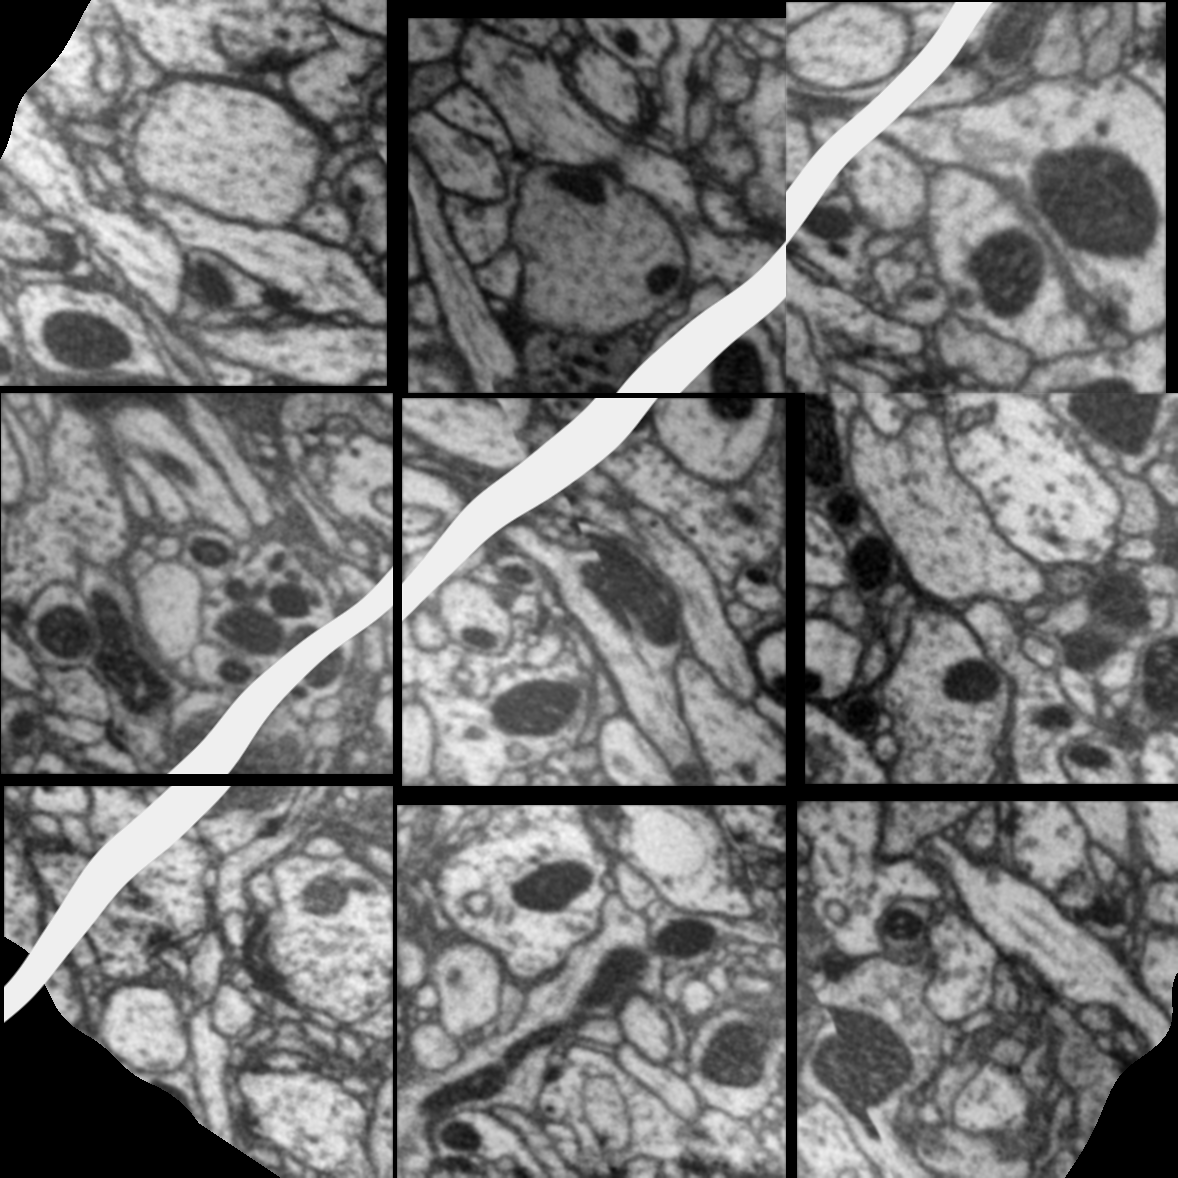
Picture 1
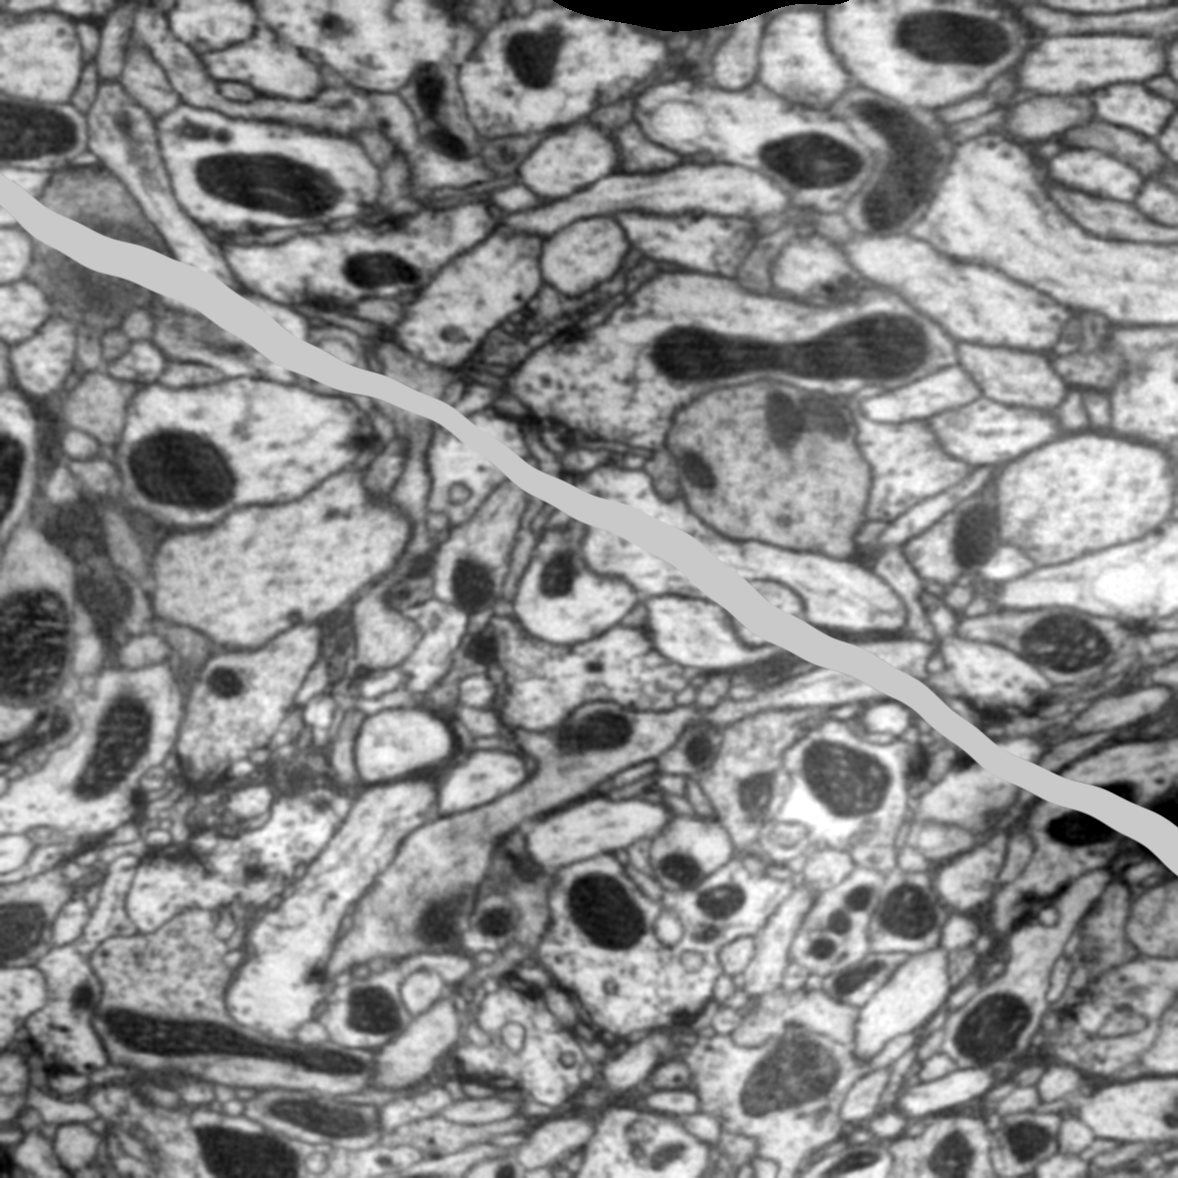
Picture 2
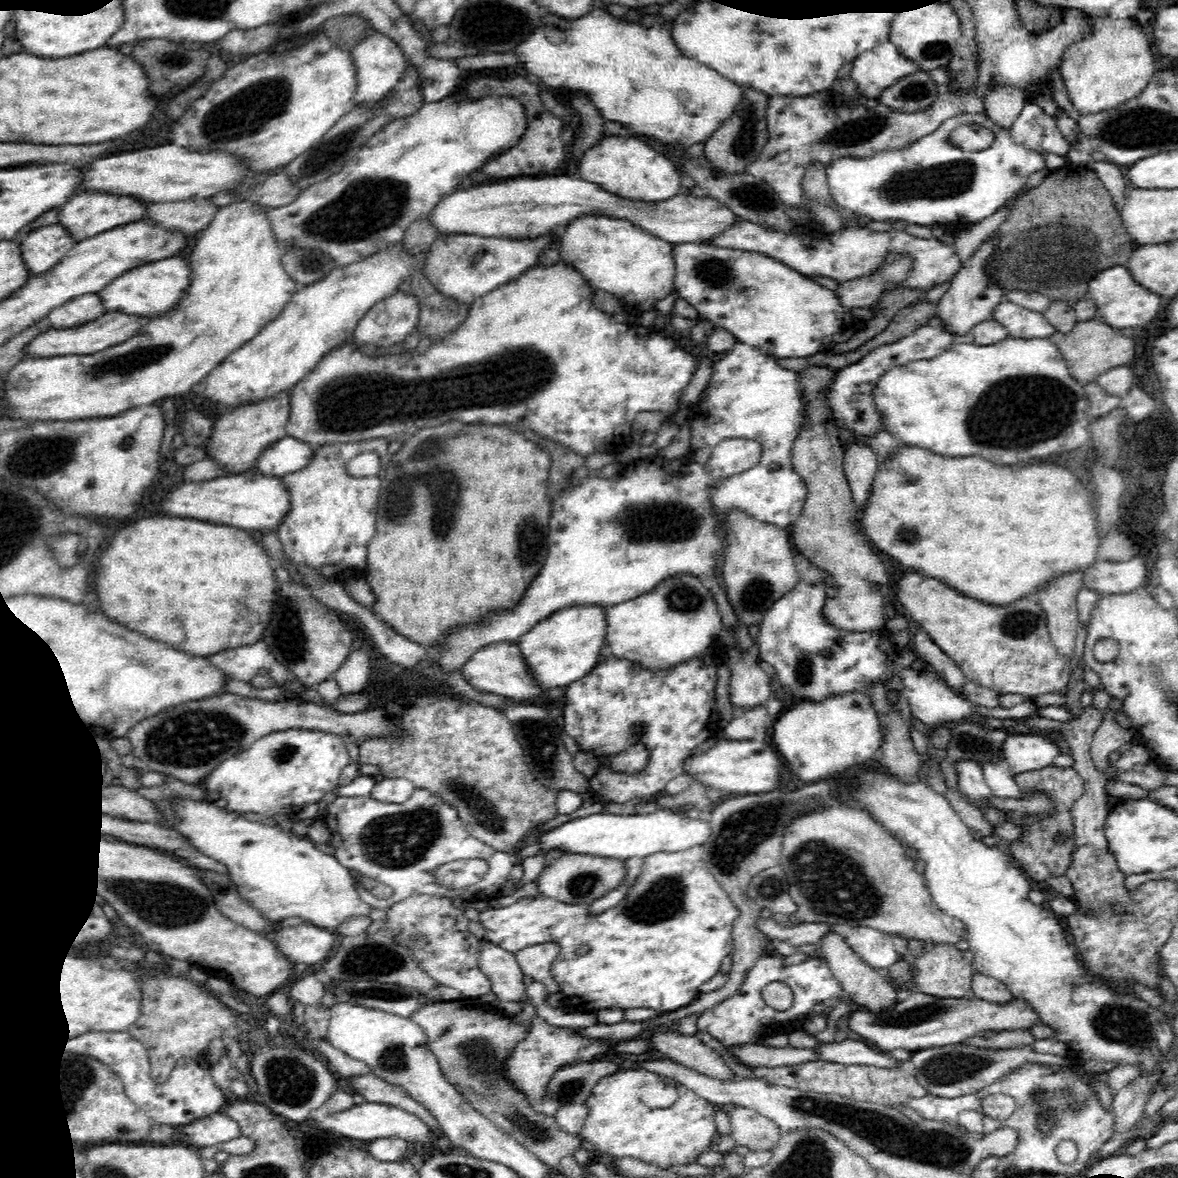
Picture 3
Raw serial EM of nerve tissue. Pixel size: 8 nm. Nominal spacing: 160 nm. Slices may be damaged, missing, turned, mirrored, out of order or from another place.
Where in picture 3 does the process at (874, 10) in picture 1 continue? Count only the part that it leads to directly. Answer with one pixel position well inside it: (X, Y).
(624, 167)

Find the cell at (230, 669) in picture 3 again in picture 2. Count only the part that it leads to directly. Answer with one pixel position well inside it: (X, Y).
(1006, 562)

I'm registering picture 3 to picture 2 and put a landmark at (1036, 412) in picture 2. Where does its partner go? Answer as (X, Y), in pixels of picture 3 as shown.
(217, 490)

